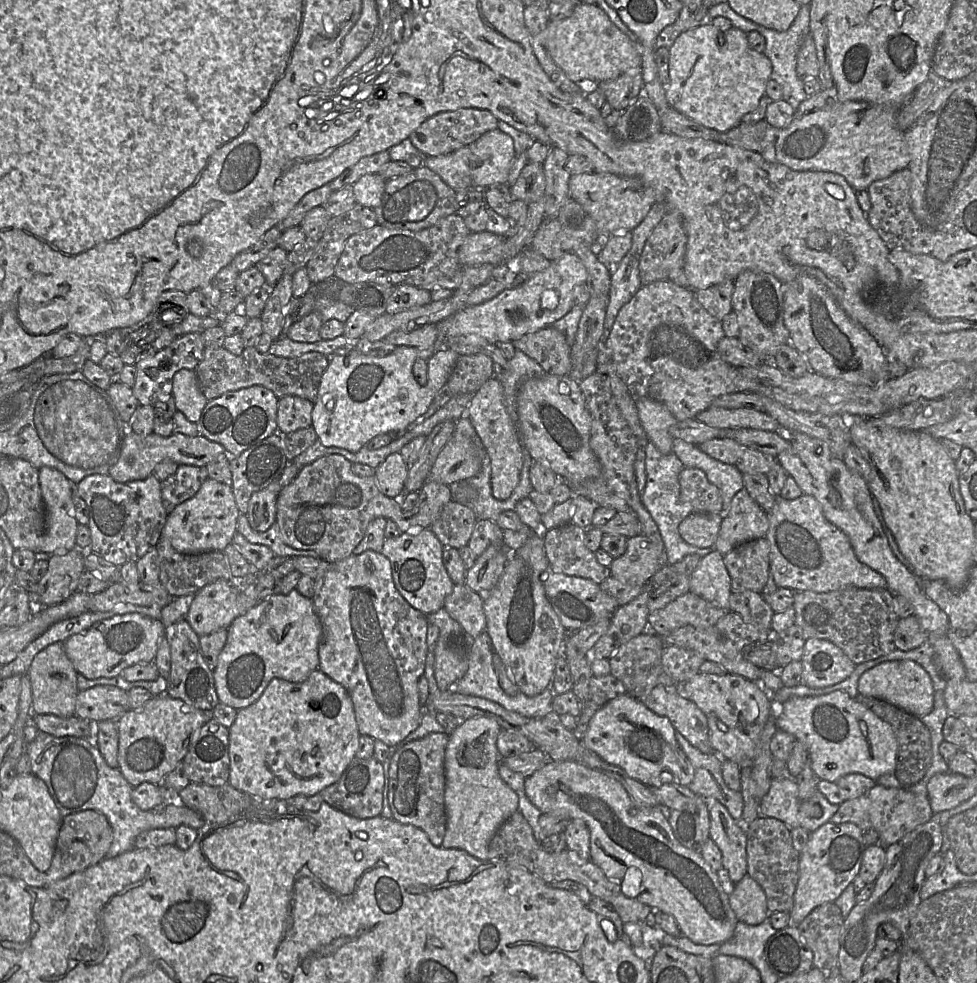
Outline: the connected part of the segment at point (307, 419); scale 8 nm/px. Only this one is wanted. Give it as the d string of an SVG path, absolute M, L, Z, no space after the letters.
M289 395L280 398L277 410L278 432L286 435L312 426L313 407L313 402L298 396Z

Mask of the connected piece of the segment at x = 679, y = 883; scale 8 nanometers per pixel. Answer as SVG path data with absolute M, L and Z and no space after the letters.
M549 760L544 766L526 777L525 793L543 814L560 814L582 820L590 831L590 861L612 881L618 882L625 895L674 917L682 935L702 945L722 944L729 940L738 922L730 907L729 895L702 854L683 846L675 837L668 821L668 812L661 806L636 804L615 779L594 770L579 761Z

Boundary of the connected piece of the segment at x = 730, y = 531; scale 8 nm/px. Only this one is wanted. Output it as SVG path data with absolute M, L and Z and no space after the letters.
M744 488L733 497L728 514L722 518L714 548L724 556L742 543L764 538L768 528L767 513Z

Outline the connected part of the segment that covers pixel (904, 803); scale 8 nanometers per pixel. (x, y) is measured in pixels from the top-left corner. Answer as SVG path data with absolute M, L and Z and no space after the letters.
M876 784L865 794L841 803L830 821L836 824L853 823L861 830L875 829L883 841L882 846L886 847L930 821L933 814L928 796L913 793L907 787L893 788Z

